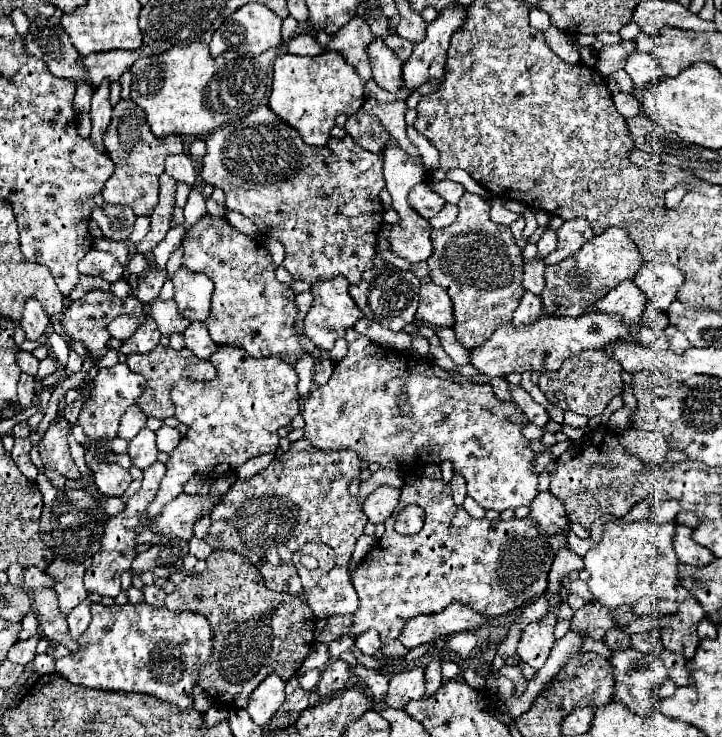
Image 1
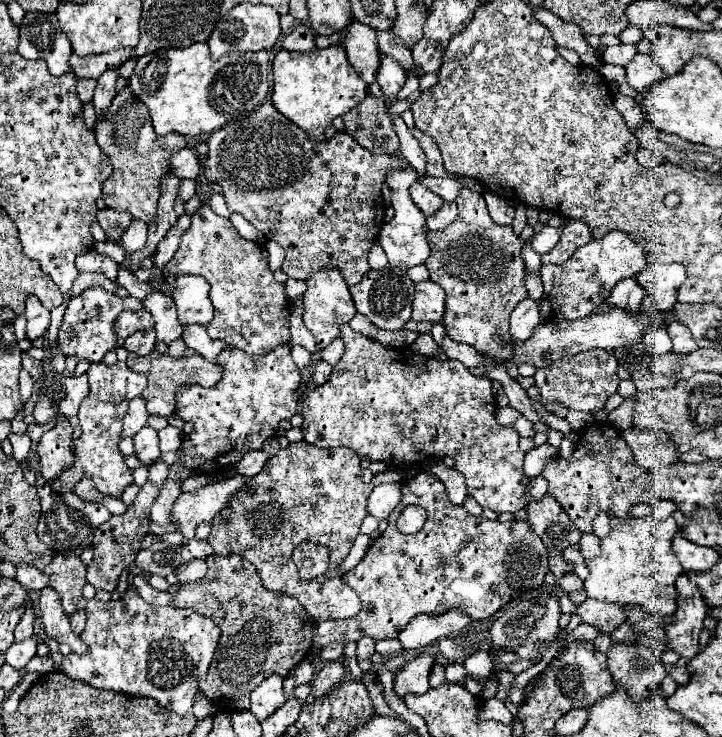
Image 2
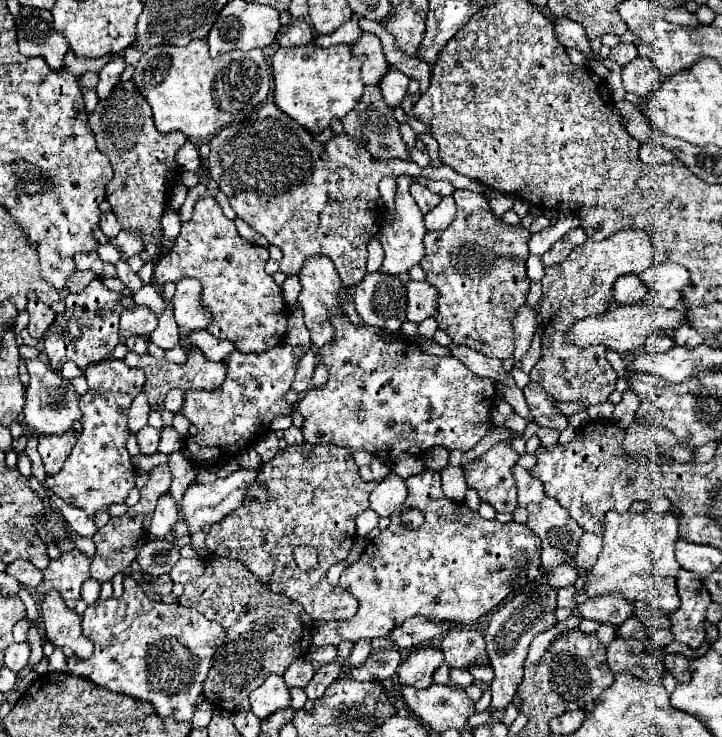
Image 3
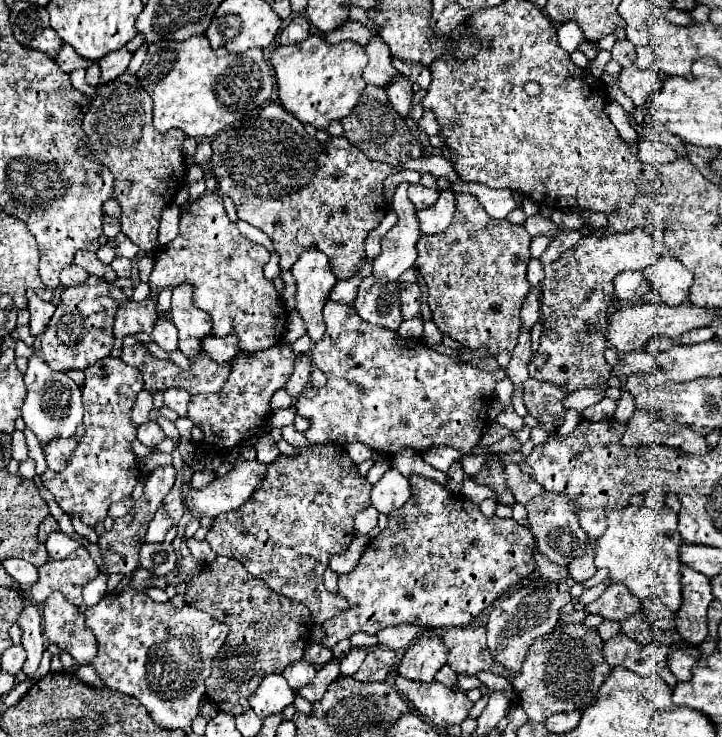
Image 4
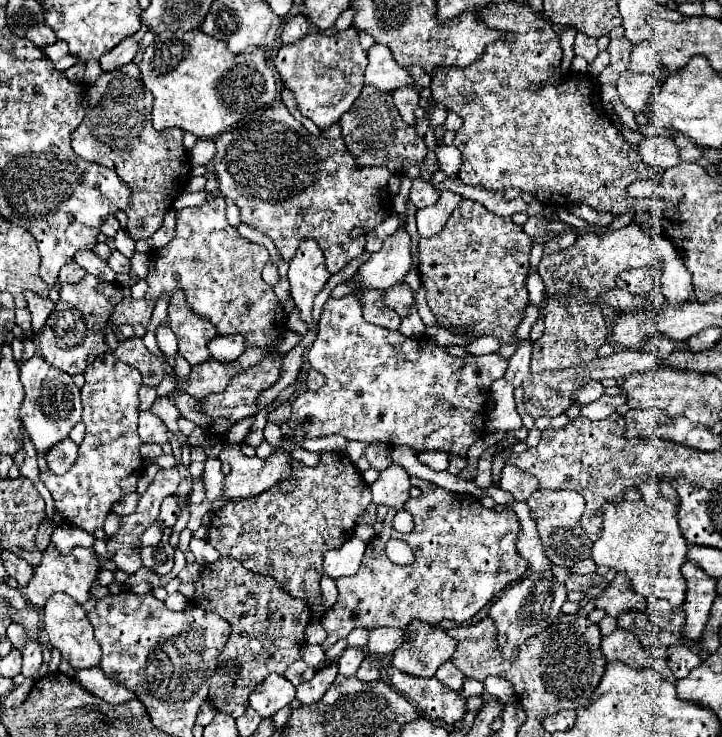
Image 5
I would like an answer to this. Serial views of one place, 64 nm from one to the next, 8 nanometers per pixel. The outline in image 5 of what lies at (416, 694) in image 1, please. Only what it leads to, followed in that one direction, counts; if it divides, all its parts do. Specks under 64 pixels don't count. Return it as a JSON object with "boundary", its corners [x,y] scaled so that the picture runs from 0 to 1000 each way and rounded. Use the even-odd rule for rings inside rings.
{"boundary":[[[571,844],[562,866],[568,868],[562,868],[543,893],[543,904],[560,915],[598,920],[607,904],[620,898],[629,887],[629,868],[623,868],[609,849],[584,849],[584,844]]]}

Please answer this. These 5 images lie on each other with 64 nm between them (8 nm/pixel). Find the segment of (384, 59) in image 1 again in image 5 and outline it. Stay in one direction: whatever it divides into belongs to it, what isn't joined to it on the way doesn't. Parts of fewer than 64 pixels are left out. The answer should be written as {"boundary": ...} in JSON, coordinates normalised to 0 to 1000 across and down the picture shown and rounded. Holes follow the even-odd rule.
{"boundary":[[[557,117],[543,125],[543,133],[546,133],[546,141],[548,141],[554,157],[560,160],[560,166],[573,171],[576,147],[579,147],[579,136],[582,136],[579,122],[573,117]]]}

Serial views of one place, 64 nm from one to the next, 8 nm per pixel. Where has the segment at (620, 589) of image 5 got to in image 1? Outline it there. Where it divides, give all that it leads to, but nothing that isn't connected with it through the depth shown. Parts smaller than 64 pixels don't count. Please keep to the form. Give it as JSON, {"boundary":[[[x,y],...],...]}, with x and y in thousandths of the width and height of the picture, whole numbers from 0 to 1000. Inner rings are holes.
{"boundary":[[[828,817],[809,820],[803,828],[798,828],[795,839],[789,841],[789,855],[809,858],[820,868],[834,868],[845,852],[850,852],[845,828],[839,828]]]}

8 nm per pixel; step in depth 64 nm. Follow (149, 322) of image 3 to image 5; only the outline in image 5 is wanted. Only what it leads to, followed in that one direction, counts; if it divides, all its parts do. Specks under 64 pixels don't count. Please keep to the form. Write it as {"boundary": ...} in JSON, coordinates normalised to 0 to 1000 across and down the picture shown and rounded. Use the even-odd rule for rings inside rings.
{"boundary":[[[291,263],[280,280],[247,285],[244,293],[247,293],[244,318],[235,326],[235,331],[208,342],[208,372],[202,377],[208,393],[202,396],[199,407],[191,407],[191,410],[188,407],[172,407],[172,410],[166,410],[158,418],[155,440],[158,442],[169,442],[169,440],[188,442],[188,440],[197,440],[199,445],[205,445],[205,434],[211,429],[216,407],[224,399],[235,402],[244,391],[252,391],[258,396],[258,404],[260,404],[260,412],[266,415],[266,421],[271,426],[288,431],[299,442],[305,456],[332,453],[332,456],[338,456],[343,472],[377,469],[385,459],[391,459],[393,450],[396,450],[396,423],[393,423],[391,412],[385,410],[377,388],[371,388],[363,380],[363,364],[374,353],[371,339],[366,334],[360,334],[360,331],[352,331],[352,328],[335,323],[330,318],[330,312],[316,304],[310,269]]]}

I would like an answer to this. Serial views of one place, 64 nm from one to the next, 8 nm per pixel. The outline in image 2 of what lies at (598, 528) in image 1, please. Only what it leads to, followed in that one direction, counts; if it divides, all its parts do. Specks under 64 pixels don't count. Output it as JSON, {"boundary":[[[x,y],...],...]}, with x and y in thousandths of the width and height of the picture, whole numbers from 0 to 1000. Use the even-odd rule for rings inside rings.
{"boundary":[[[832,695],[823,704],[823,725],[831,731],[835,731],[842,726],[843,720],[843,699]],[[799,737],[796,741],[785,744],[780,749],[780,758],[792,768],[796,779],[805,787],[812,787],[812,784],[816,782],[816,773],[812,771],[807,754],[803,752],[802,737]]]}

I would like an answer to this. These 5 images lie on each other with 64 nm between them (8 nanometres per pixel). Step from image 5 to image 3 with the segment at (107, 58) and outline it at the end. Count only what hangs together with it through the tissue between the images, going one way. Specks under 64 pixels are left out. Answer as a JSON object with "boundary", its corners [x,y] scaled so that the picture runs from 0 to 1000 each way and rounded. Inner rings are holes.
{"boundary":[[[163,73],[163,76],[155,76],[155,84],[150,84],[141,98],[136,100],[139,103],[139,111],[133,117],[133,130],[136,136],[147,136],[152,130],[152,125],[161,119],[161,114],[166,111],[166,100],[172,98],[175,87],[172,87],[172,76]]]}

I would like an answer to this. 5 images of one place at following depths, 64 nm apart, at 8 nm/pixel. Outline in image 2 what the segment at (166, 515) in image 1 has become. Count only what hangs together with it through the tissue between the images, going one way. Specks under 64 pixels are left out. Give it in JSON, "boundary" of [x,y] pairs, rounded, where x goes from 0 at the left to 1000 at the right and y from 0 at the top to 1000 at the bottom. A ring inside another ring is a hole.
{"boundary":[[[324,646],[310,654],[296,654],[274,662],[269,668],[252,668],[235,692],[235,708],[258,733],[269,730],[271,714],[277,708],[294,708],[296,697],[302,697],[302,692],[313,687],[316,676],[332,665],[335,654],[341,654],[341,649]]]}

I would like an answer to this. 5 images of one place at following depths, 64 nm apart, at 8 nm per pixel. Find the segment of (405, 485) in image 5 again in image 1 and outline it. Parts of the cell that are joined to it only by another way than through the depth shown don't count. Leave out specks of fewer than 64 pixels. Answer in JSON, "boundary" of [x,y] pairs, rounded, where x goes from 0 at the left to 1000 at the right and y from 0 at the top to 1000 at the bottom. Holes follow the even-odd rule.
{"boundary":[[[526,659],[504,678],[501,695],[515,711],[535,708],[535,703],[543,700],[551,676],[554,676],[554,665],[546,665],[543,659]]]}

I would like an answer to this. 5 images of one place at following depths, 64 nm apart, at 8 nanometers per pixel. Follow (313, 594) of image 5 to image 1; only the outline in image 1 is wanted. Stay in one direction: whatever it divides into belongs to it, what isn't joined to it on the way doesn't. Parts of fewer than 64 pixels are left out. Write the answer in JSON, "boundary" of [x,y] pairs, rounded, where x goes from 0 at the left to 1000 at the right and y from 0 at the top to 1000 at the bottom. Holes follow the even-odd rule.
{"boundary":[[[416,594],[404,600],[402,611],[393,613],[388,621],[380,621],[363,640],[352,643],[343,651],[327,651],[321,662],[310,670],[307,681],[294,692],[291,697],[291,719],[283,727],[283,735],[291,738],[296,746],[319,746],[327,749],[338,757],[343,757],[357,776],[363,779],[368,795],[382,803],[402,803],[402,806],[418,806],[418,792],[416,782],[410,776],[410,768],[404,765],[404,754],[427,735],[449,735],[457,738],[457,744],[465,749],[465,768],[449,782],[432,801],[424,803],[424,814],[432,825],[432,830],[440,839],[457,839],[463,833],[488,833],[496,825],[496,809],[493,801],[485,790],[485,776],[482,776],[482,763],[490,749],[490,738],[499,725],[504,725],[507,714],[507,700],[501,697],[501,681],[510,670],[515,670],[524,659],[543,659],[543,662],[557,662],[560,659],[560,646],[551,638],[524,638],[524,657],[521,654],[501,654],[496,673],[482,670],[485,654],[496,651],[499,646],[499,621],[490,613],[449,613],[435,608],[424,594]]]}

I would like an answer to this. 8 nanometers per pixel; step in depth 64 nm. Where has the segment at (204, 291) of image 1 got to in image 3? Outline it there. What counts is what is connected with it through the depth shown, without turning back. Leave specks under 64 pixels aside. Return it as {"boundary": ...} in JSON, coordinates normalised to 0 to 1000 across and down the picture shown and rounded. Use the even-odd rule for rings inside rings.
{"boundary":[[[252,377],[244,385],[244,399],[238,404],[244,440],[249,445],[249,467],[260,478],[260,450],[263,448],[285,448],[294,437],[294,426],[280,415],[280,385],[271,377]]]}

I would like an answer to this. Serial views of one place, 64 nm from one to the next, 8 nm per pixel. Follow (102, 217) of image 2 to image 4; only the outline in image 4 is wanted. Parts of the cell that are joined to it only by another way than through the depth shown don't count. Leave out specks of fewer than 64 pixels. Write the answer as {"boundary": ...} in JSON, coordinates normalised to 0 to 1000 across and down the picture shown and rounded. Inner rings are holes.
{"boundary":[[[147,293],[141,309],[144,309],[144,320],[147,323],[161,323],[161,318],[166,315],[166,301],[158,293]]]}

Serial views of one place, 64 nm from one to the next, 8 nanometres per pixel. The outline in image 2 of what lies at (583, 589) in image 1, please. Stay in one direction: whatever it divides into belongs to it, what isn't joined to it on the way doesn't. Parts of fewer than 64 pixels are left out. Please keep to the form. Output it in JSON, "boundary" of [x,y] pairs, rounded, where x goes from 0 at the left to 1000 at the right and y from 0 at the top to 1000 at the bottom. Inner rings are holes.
{"boundary":[[[784,779],[784,782],[778,782],[778,784],[776,784],[776,795],[778,795],[778,801],[784,801],[784,803],[795,803],[795,801],[806,801],[806,798],[809,798],[806,787],[803,787],[798,779]]]}

